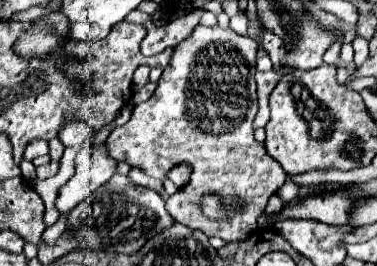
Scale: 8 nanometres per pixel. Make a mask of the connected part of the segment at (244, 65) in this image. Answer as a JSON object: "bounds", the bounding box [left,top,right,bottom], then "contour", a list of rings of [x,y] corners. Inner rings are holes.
{"bounds":[107,25,287,241],"contour":[[[197,25],[193,33],[175,45],[169,65],[163,69],[155,95],[135,105],[131,119],[115,127],[107,139],[107,151],[113,159],[125,161],[129,167],[139,167],[154,179],[163,181],[168,170],[177,163],[187,163],[193,167],[191,183],[185,185],[185,197],[167,199],[167,213],[177,223],[187,225],[189,229],[199,229],[207,237],[221,237],[223,241],[241,241],[257,229],[257,217],[263,213],[269,197],[285,183],[287,173],[279,163],[265,153],[263,143],[253,139],[253,119],[257,113],[257,93],[255,93],[255,57],[259,43],[251,37],[237,35],[231,29],[203,27]],[[215,195],[223,201],[229,215],[223,219],[207,219],[201,213],[201,197]]]}

